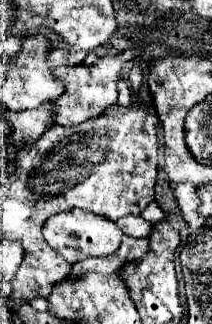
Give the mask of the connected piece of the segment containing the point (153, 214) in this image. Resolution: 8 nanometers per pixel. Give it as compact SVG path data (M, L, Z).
M150 202L148 204L148 208L144 208L144 214L142 214L146 220L150 220L150 222L160 222L166 214L162 212L162 208L156 204L156 202Z

